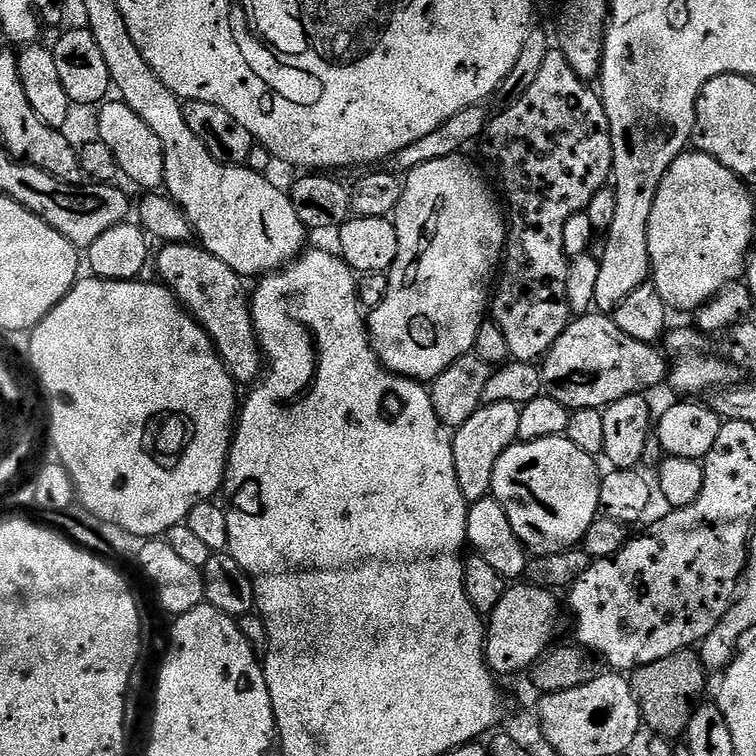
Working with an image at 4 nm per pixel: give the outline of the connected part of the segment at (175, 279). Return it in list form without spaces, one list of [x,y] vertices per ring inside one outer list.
[[[185,242],[165,243],[161,248],[154,256],[159,283],[172,290],[184,311],[203,328],[237,385],[251,385],[261,375],[262,353],[252,321],[250,296],[244,293],[245,281],[203,246]]]

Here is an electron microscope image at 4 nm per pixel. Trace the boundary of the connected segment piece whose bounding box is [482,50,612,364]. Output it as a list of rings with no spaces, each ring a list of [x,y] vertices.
[[[550,50],[542,62],[538,78],[530,90],[487,121],[482,137],[484,156],[496,167],[504,196],[508,199],[506,216],[508,238],[502,257],[502,271],[490,300],[490,318],[500,327],[510,345],[513,361],[531,364],[543,361],[544,355],[558,342],[562,330],[573,319],[566,298],[566,274],[570,257],[562,246],[562,226],[566,218],[587,209],[590,198],[609,183],[612,174],[612,139],[604,101],[597,89],[574,74],[559,50]]]

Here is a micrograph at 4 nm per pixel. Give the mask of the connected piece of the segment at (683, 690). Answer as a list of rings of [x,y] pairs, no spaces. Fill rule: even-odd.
[[[695,651],[675,652],[658,662],[642,664],[631,673],[632,693],[640,707],[640,718],[649,733],[665,738],[683,737],[697,704],[701,703],[704,692],[706,669]]]

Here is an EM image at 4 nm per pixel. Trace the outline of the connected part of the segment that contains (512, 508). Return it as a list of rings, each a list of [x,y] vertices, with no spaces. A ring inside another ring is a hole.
[[[563,435],[526,440],[511,444],[498,458],[498,466],[494,466],[492,491],[490,495],[506,510],[506,518],[510,518],[510,526],[514,526],[514,534],[524,543],[529,553],[537,556],[567,552],[575,549],[583,541],[586,530],[600,516],[600,482],[602,468],[599,468],[597,457],[578,450],[574,442]]]

